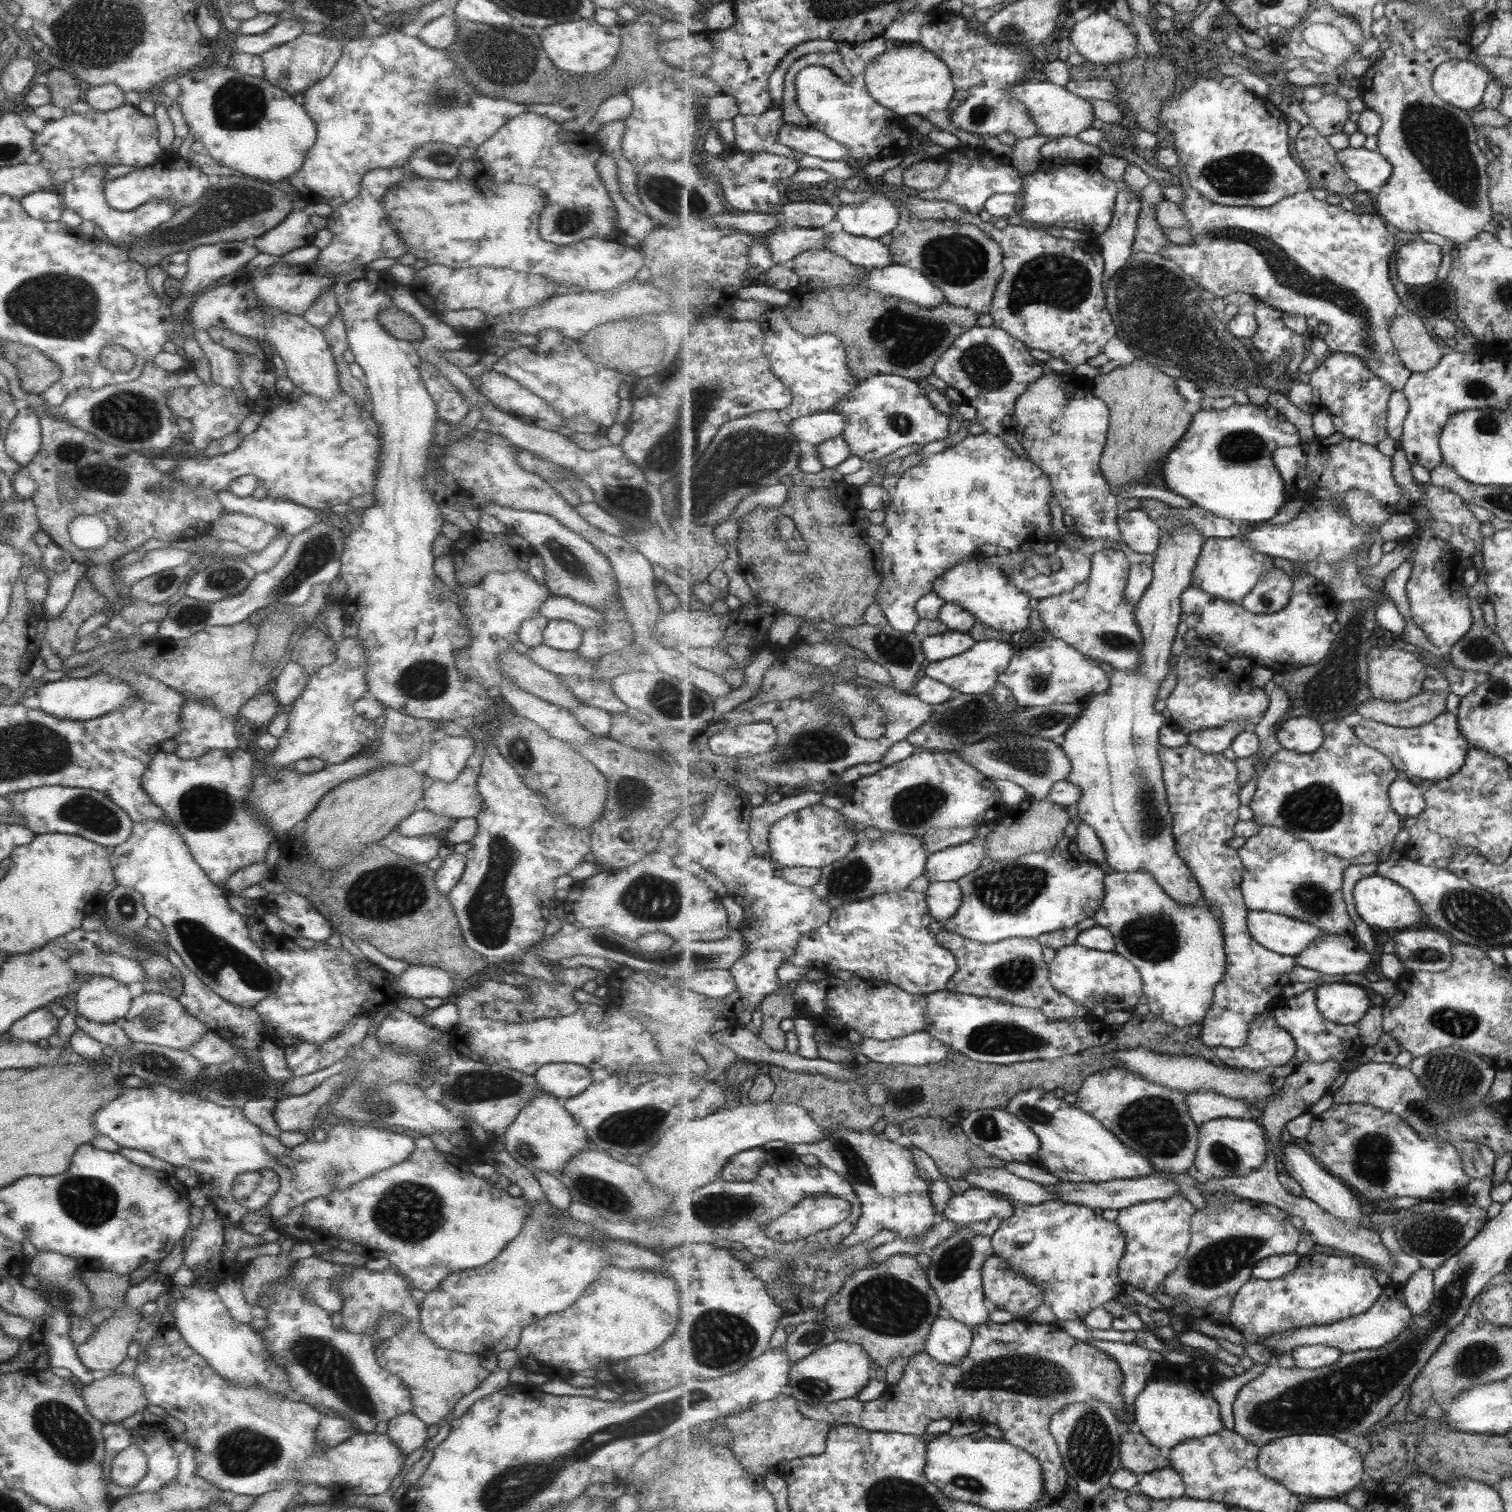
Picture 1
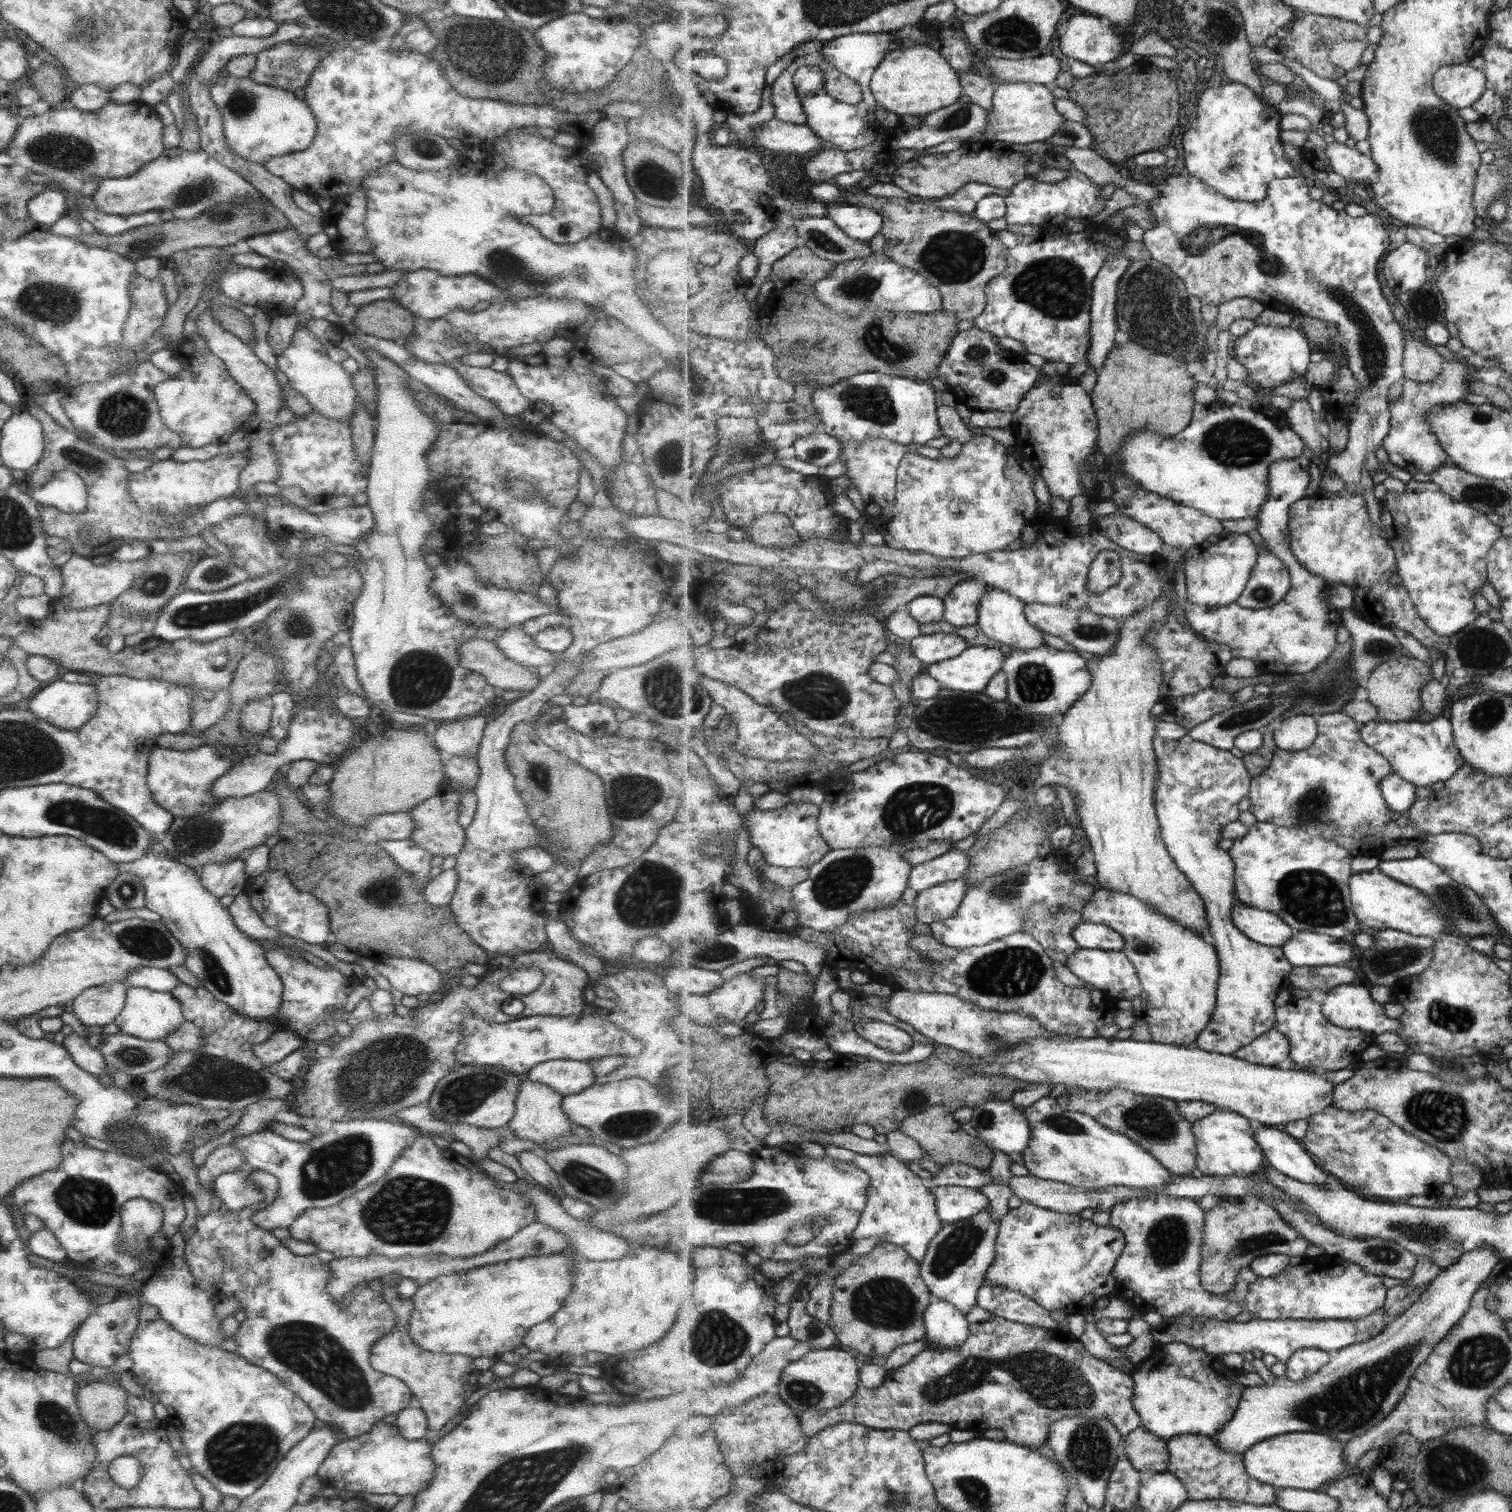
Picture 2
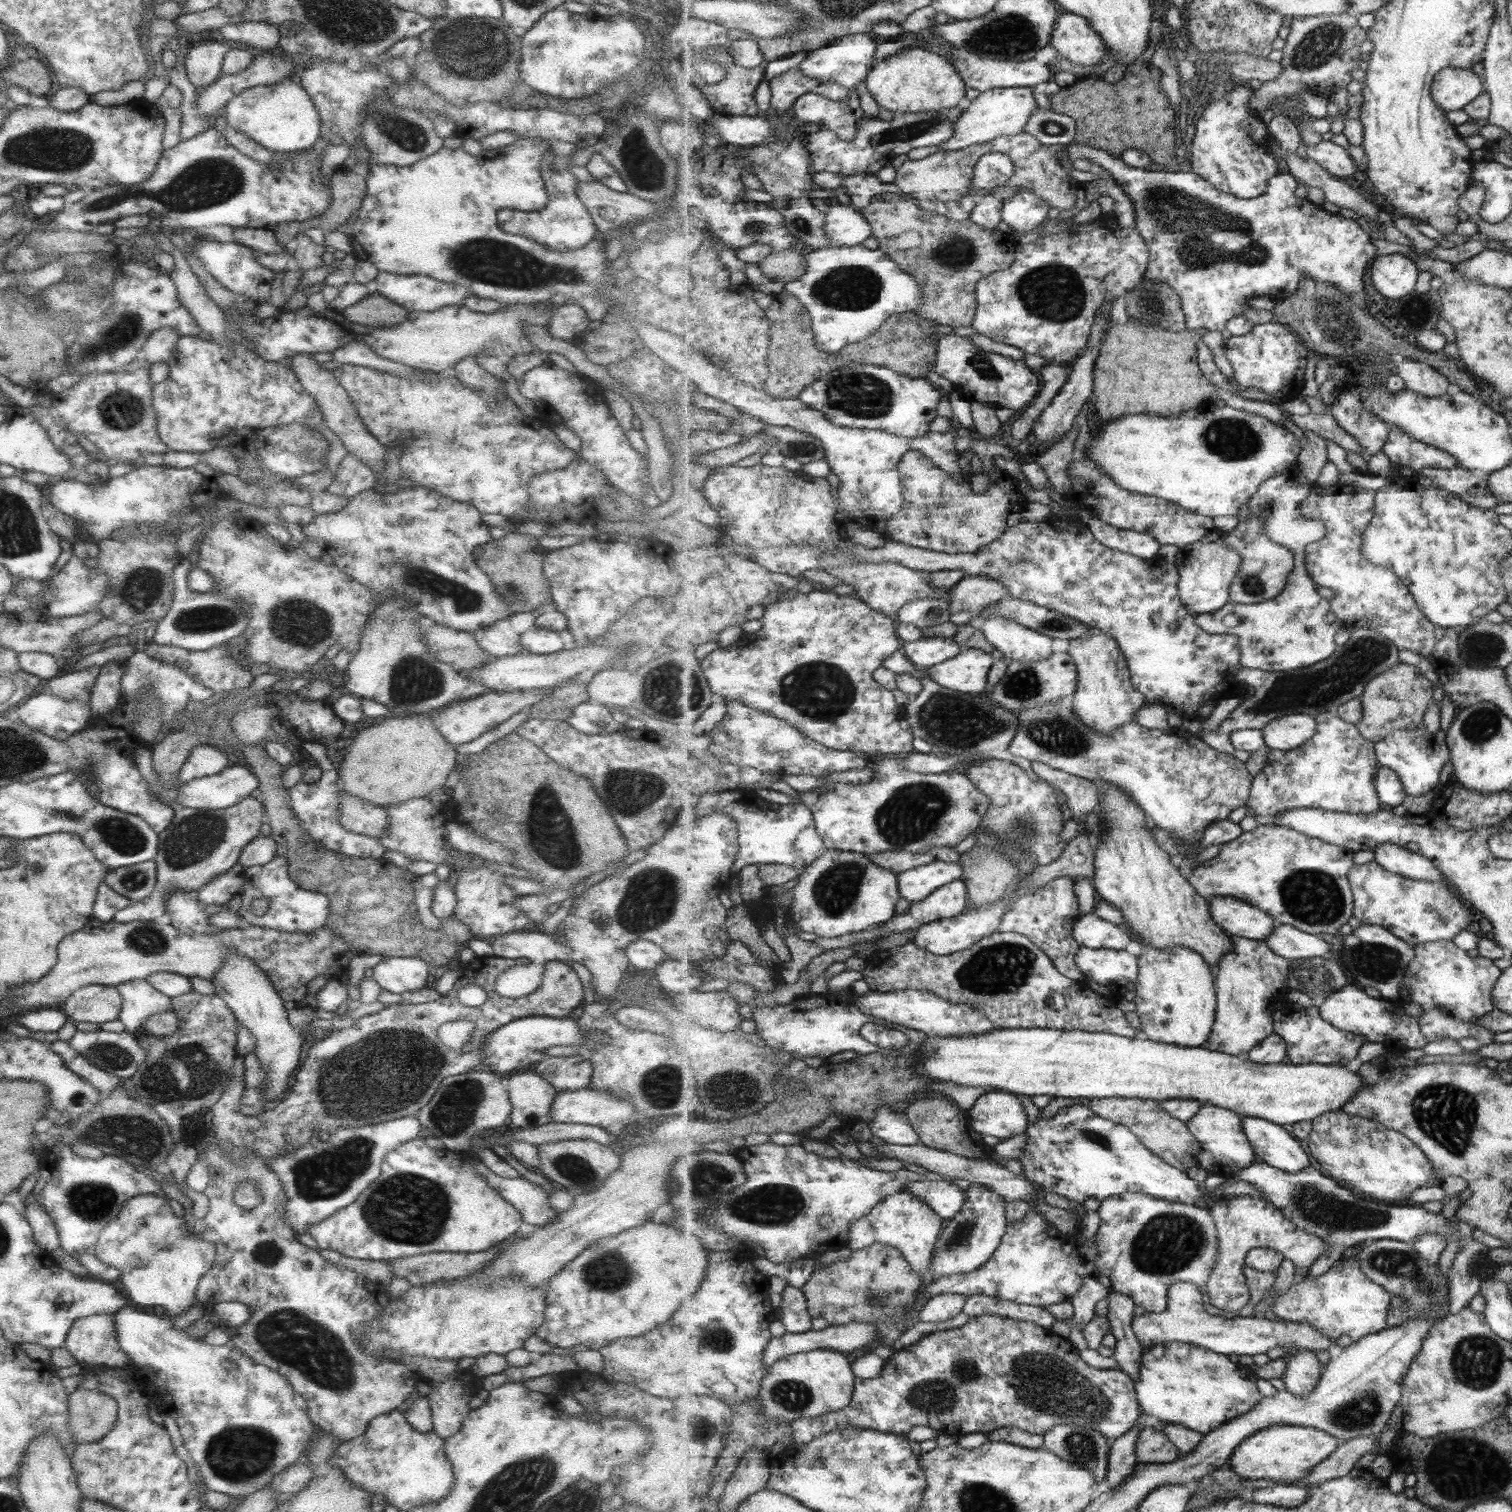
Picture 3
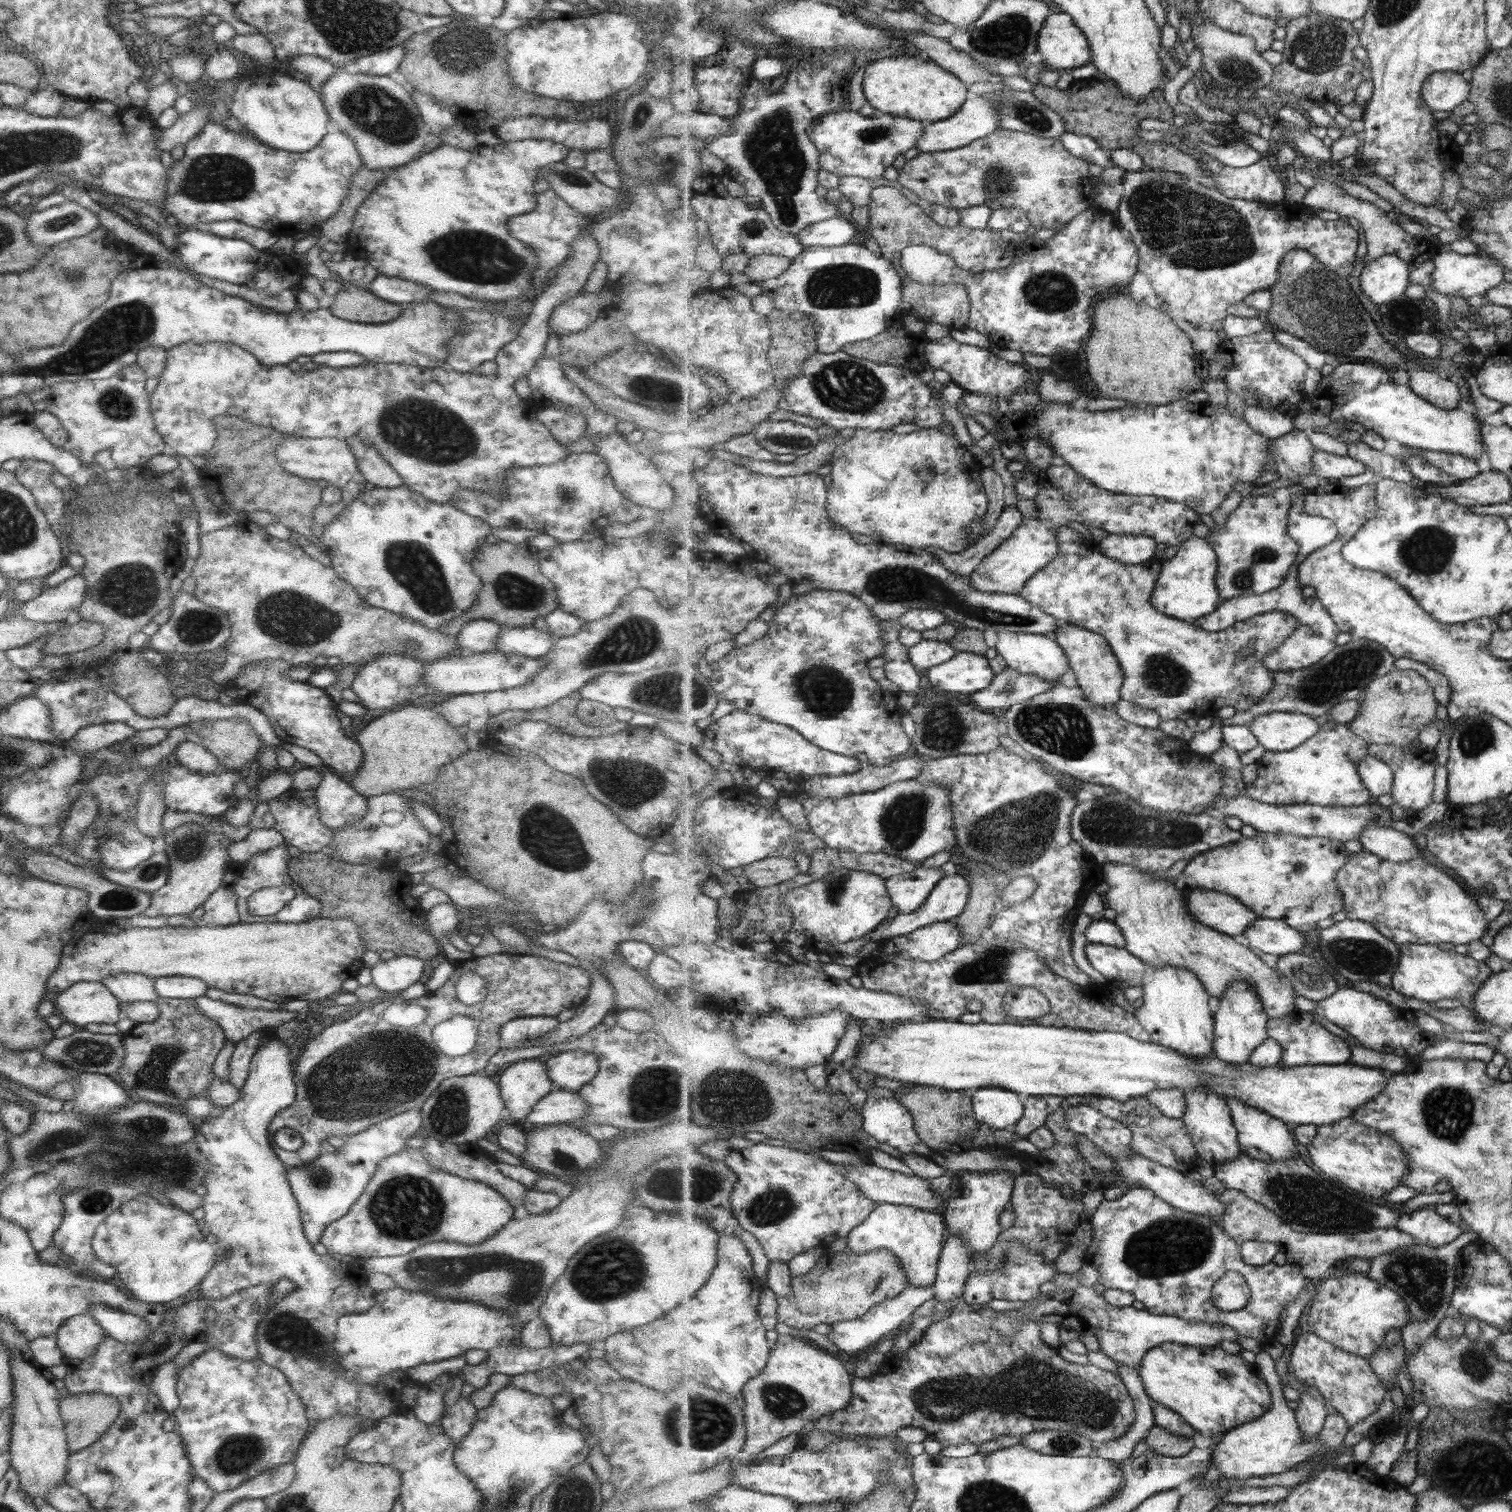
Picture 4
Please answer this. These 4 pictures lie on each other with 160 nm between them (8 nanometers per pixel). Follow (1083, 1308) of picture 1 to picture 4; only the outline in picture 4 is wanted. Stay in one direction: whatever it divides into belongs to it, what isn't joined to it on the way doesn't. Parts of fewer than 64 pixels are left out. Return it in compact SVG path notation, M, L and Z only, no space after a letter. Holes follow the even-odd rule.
M1012 1242L1008 1248L1006 1261L997 1270L982 1270L972 1272L967 1279L964 1300L969 1305L988 1304L991 1300L1023 1301L1025 1303L1041 1296L1041 1284L1054 1282L1059 1271L1053 1265L1045 1263L1040 1252L1029 1250L1020 1242ZM935 1286L929 1287L911 1287L907 1288L905 1292L899 1294L897 1298L885 1300L881 1304L877 1304L875 1308L862 1318L856 1320L845 1320L831 1326L831 1332L827 1336L829 1341L836 1346L840 1351L853 1354L867 1348L867 1346L877 1345L883 1336L889 1335L895 1328L899 1328L900 1324L907 1322L909 1318L913 1317L917 1308L925 1304L929 1300L936 1298Z

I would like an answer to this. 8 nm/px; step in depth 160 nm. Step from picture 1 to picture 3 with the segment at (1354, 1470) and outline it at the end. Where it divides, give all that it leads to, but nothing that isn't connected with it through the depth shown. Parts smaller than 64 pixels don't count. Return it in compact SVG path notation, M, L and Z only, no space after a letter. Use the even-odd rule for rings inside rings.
M1275 1425L1259 1430L1235 1449L1230 1456L1232 1469L1249 1479L1267 1479L1294 1484L1312 1473L1313 1467L1326 1461L1343 1441L1327 1431L1310 1426Z

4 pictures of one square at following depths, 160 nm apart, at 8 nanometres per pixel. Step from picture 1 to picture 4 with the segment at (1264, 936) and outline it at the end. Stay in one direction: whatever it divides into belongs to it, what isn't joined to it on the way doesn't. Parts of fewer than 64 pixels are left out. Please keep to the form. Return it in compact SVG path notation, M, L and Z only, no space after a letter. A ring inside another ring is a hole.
M1185 890L1186 907L1191 916L1225 935L1244 935L1258 914L1230 894L1216 890Z

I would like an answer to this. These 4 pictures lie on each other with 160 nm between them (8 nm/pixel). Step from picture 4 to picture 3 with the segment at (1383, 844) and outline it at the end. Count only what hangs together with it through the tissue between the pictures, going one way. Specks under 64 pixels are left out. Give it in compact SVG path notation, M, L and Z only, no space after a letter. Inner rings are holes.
M1399 844L1377 846L1373 852L1374 861L1393 874L1401 874L1413 880L1444 882L1445 876L1441 870L1420 852L1411 852L1409 848Z

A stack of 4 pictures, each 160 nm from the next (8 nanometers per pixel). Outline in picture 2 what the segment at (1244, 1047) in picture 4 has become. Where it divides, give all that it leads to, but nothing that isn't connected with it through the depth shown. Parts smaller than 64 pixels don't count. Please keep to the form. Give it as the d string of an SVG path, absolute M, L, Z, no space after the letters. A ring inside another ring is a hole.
M1190 734L1179 740L1167 740L1157 735L1154 738L1155 756L1157 757L1158 775L1156 778L1155 807L1162 828L1162 838L1167 844L1171 857L1177 867L1194 884L1195 890L1202 895L1206 902L1206 911L1210 922L1208 935L1216 946L1221 970L1218 980L1218 1005L1213 1013L1211 1022L1203 1030L1195 1046L1206 1051L1219 1054L1234 1055L1239 1049L1251 1044L1262 1034L1276 1025L1275 998L1279 992L1291 986L1289 974L1294 972L1294 963L1286 957L1282 948L1263 946L1249 939L1232 919L1232 910L1236 897L1235 859L1228 850L1219 848L1223 839L1223 830L1242 815L1242 801L1250 795L1253 775L1250 773L1242 758L1237 758L1229 750L1223 750L1209 743L1194 739Z

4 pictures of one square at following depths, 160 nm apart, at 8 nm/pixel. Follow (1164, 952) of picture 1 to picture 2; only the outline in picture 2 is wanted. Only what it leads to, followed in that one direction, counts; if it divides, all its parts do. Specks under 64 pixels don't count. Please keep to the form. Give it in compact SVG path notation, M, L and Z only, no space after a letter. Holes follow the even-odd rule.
M1099 888L1083 908L1083 921L1103 923L1118 931L1125 939L1125 954L1137 967L1142 993L1140 994L1143 1020L1149 1023L1152 1040L1172 1045L1195 1045L1200 1034L1210 1024L1218 1005L1218 980L1220 977L1220 960L1213 941L1199 935L1175 922L1172 918L1159 914L1146 902L1132 894L1115 892L1108 888Z

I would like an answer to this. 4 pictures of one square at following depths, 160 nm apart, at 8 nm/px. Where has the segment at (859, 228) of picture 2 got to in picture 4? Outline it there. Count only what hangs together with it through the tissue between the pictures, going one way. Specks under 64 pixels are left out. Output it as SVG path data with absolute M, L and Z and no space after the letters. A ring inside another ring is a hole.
M839 215L799 231L797 238L807 246L834 247L861 239L861 233L848 216Z

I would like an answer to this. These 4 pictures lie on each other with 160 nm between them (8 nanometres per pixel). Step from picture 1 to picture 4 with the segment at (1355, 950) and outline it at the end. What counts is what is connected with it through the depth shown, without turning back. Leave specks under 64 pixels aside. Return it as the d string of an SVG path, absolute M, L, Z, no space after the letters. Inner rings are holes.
M1257 917L1244 934L1250 949L1256 952L1283 956L1301 952L1305 936L1283 920Z

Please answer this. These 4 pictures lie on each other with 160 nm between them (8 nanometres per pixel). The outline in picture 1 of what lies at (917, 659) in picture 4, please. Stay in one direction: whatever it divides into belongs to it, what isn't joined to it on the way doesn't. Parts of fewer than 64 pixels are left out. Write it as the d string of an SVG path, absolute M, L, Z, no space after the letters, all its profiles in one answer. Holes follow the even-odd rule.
M951 630L933 636L924 635L921 639L929 663L959 656L977 644L977 640L969 633Z

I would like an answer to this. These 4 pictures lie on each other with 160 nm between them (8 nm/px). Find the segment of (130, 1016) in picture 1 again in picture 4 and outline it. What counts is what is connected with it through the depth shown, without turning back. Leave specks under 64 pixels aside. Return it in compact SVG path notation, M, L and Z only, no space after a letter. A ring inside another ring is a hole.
M117 973L107 975L100 983L119 1003L154 1001L158 996L154 991L154 979L137 973Z

